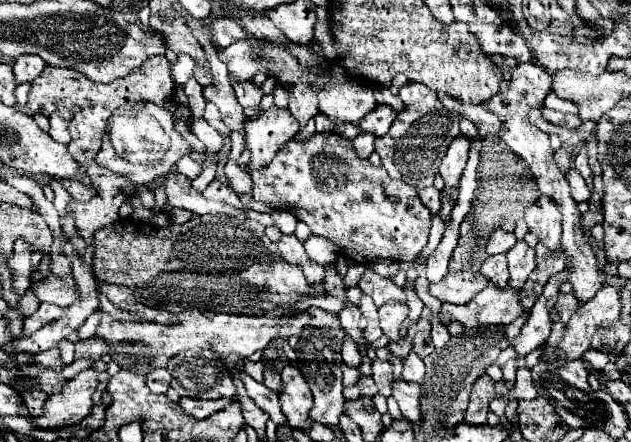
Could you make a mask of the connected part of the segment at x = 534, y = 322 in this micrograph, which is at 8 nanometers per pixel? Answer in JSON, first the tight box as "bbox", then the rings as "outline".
{"bbox":[510,269,568,359],"outline":[[[566,269],[560,271],[558,275],[554,275],[542,295],[538,297],[536,305],[532,307],[530,311],[530,317],[526,319],[526,323],[522,325],[520,329],[520,335],[516,339],[510,341],[510,347],[516,351],[516,359],[520,357],[526,357],[528,353],[532,353],[536,347],[540,347],[540,343],[544,343],[548,337],[550,337],[550,327],[552,327],[552,321],[550,321],[550,309],[552,309],[552,303],[558,295],[558,289],[560,289],[560,283],[566,281],[568,273]]]}

